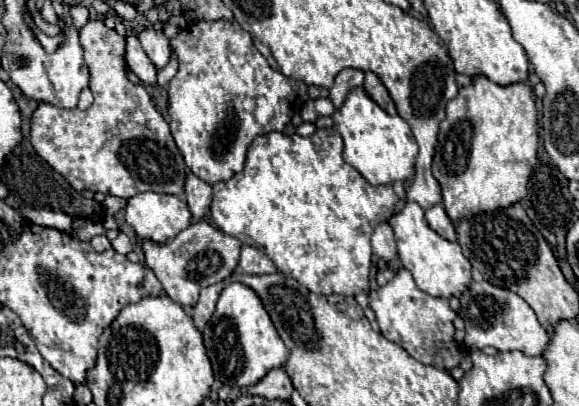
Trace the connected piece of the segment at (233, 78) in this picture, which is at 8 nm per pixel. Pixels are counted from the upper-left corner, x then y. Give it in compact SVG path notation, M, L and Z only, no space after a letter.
M235 20L193 22L171 38L171 48L179 62L179 70L167 86L167 112L171 118L171 134L189 170L207 184L229 180L233 174L241 172L247 148L253 138L269 134L273 130L281 132L299 112L299 96L301 106L309 100L307 84L273 70L263 54L253 46L249 32L245 32Z

